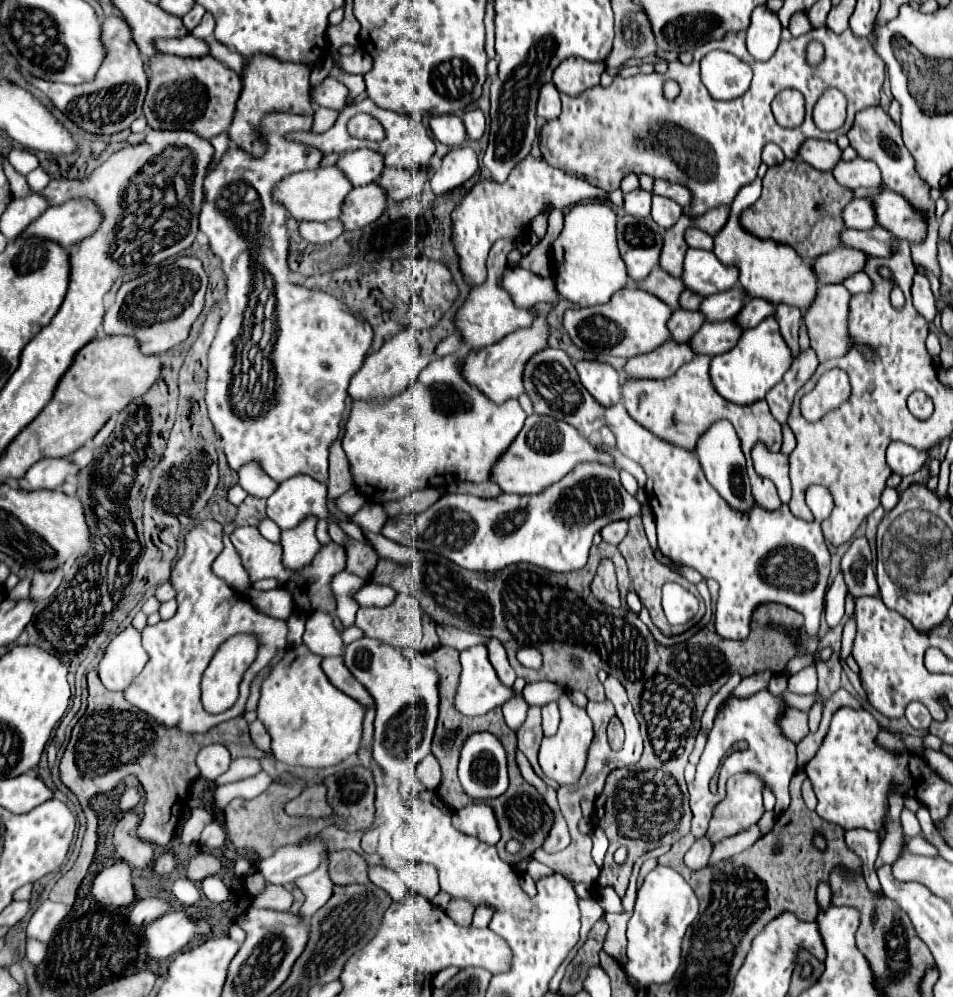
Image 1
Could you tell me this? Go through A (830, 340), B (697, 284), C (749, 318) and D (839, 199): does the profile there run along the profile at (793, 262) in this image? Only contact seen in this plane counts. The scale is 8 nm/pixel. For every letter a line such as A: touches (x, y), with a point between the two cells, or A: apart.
A: touches (813, 299)
B: touches (727, 265)
C: touches (762, 298)
D: touches (768, 238)

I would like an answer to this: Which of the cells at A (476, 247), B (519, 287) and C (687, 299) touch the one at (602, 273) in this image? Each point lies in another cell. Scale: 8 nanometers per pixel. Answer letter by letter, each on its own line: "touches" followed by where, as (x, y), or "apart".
A: touches (582, 201)
B: touches (556, 289)
C: apart

